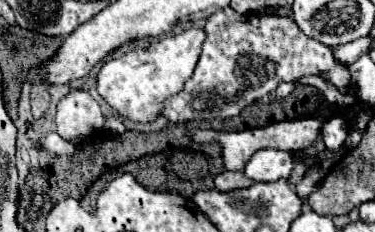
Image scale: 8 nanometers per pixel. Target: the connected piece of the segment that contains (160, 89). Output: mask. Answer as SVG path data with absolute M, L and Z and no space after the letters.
M189 28L177 36L151 42L147 50L135 50L121 58L107 60L97 74L97 92L121 116L127 116L133 122L153 122L157 118L157 110L161 110L161 102L183 90L183 84L197 66L203 42L205 32L201 28Z

